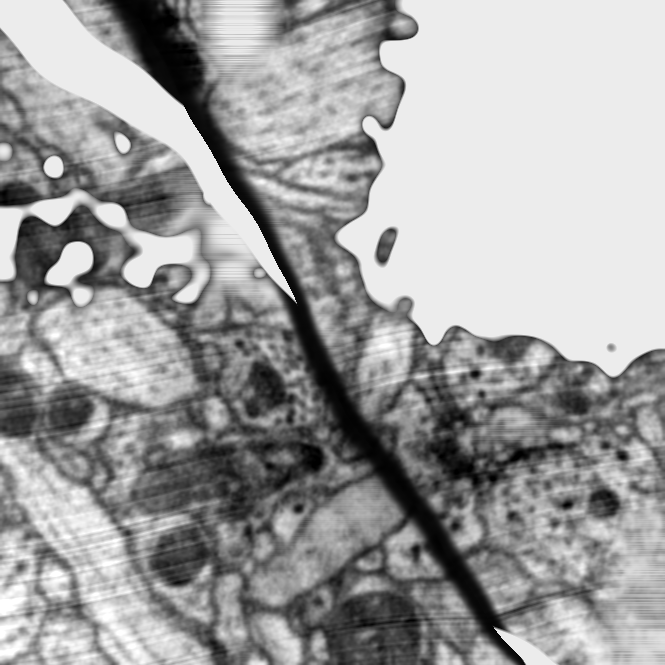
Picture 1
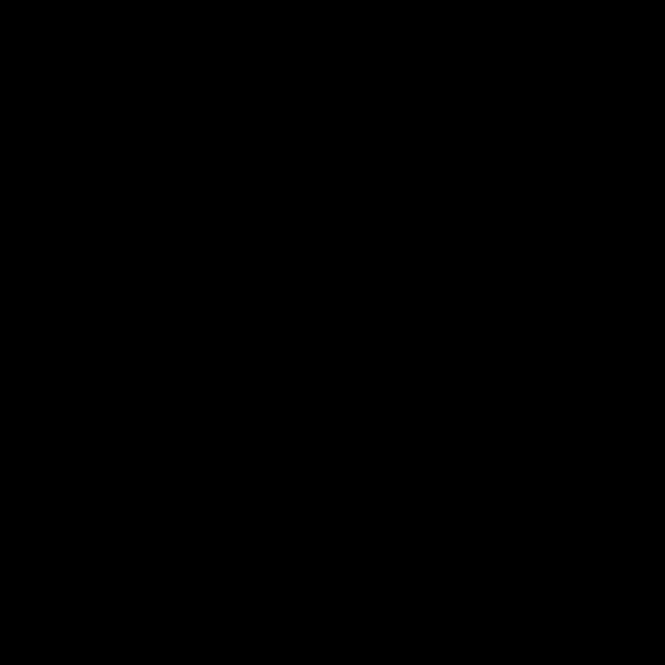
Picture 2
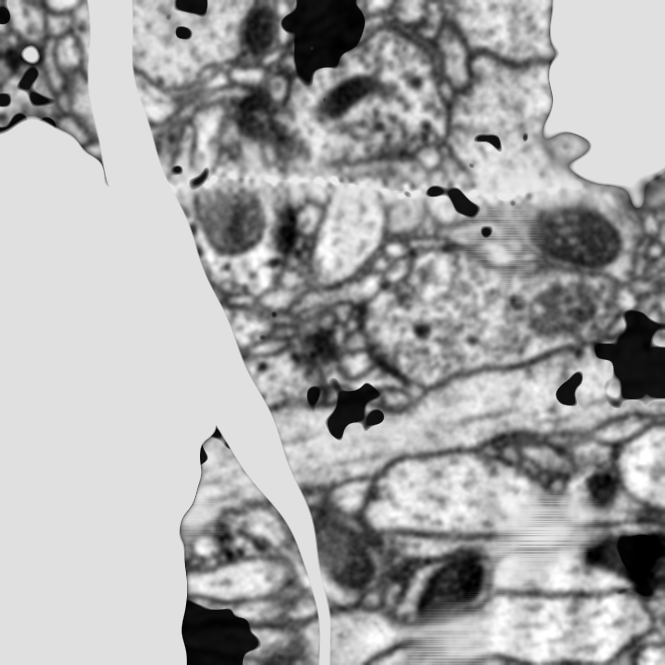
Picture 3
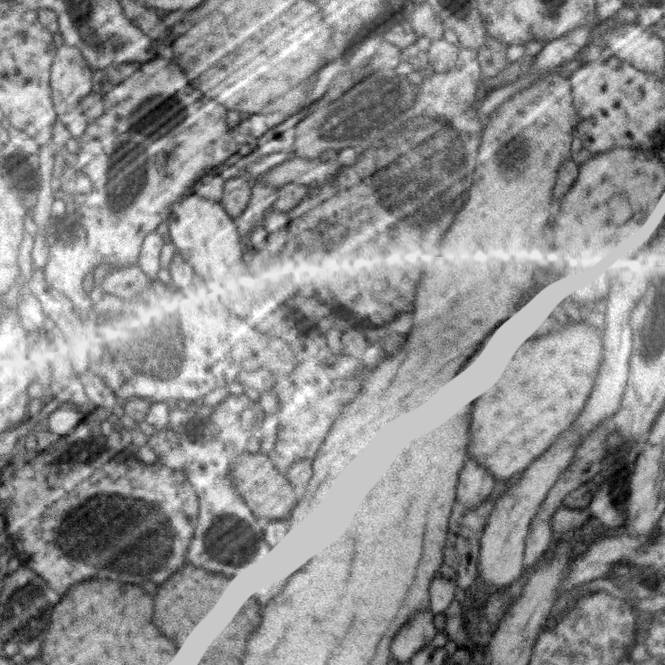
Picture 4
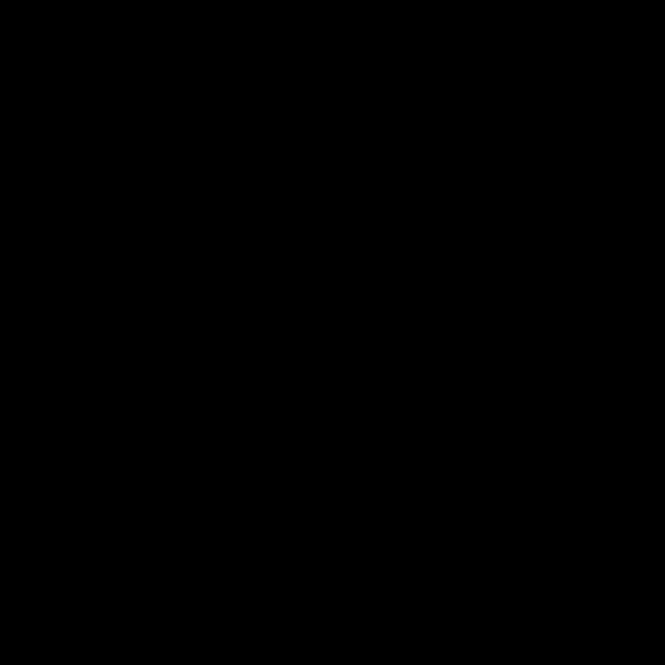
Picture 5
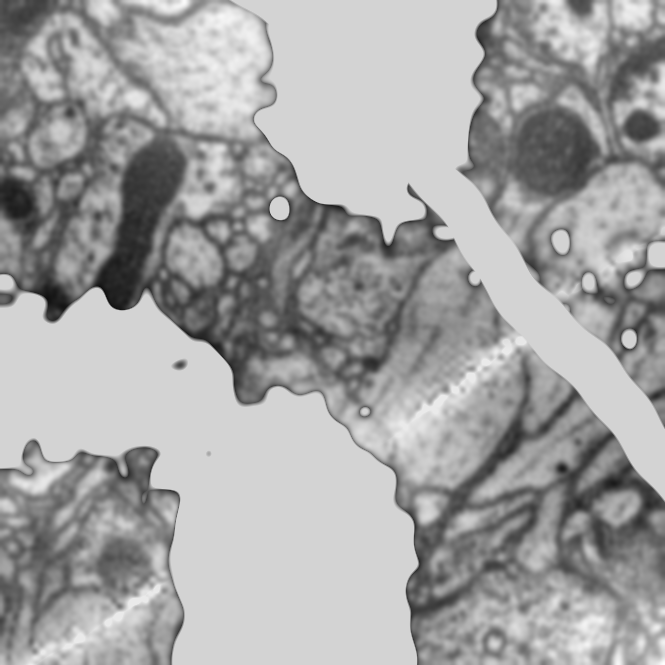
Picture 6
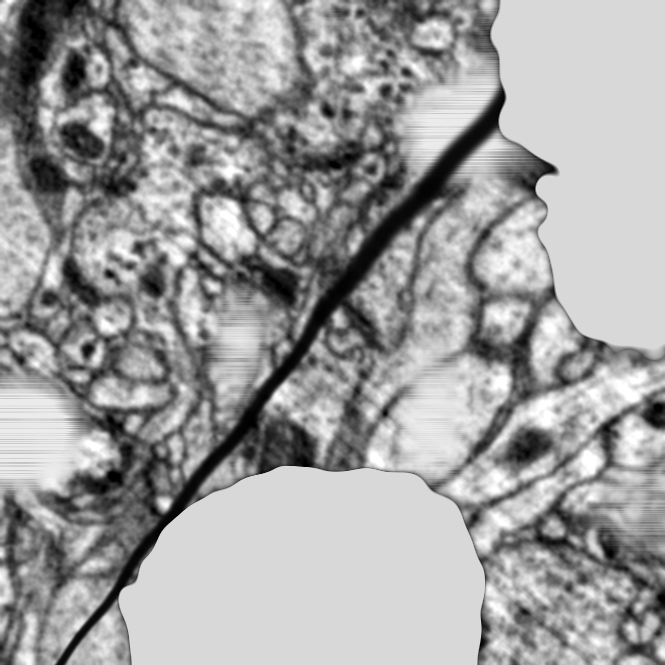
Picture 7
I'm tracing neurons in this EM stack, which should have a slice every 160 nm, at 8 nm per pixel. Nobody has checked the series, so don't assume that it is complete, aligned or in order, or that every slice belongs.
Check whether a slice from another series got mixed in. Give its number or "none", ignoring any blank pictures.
none

